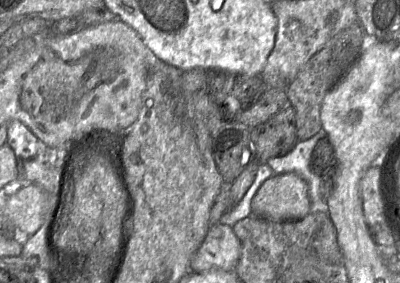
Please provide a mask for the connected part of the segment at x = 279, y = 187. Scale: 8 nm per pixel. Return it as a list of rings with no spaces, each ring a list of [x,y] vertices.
[[[296,173],[272,176],[257,191],[251,204],[251,210],[253,215],[274,222],[301,219],[313,210],[308,184]]]

